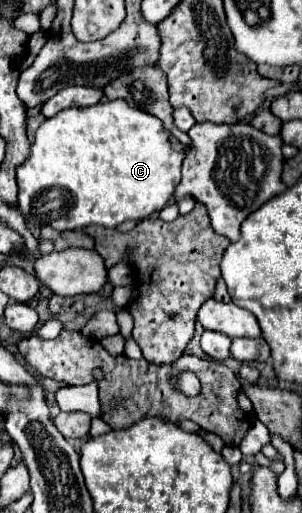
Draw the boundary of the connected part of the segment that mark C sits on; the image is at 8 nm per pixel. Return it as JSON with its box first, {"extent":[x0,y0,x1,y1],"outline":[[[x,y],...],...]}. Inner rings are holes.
{"extent":[17,100,183,232],"outline":[[[113,100],[89,108],[67,108],[39,126],[29,158],[17,166],[17,208],[37,228],[49,224],[61,232],[91,224],[117,228],[127,220],[143,220],[171,200],[181,182],[183,156],[183,144],[169,136],[161,120],[131,108],[127,102]]]}

